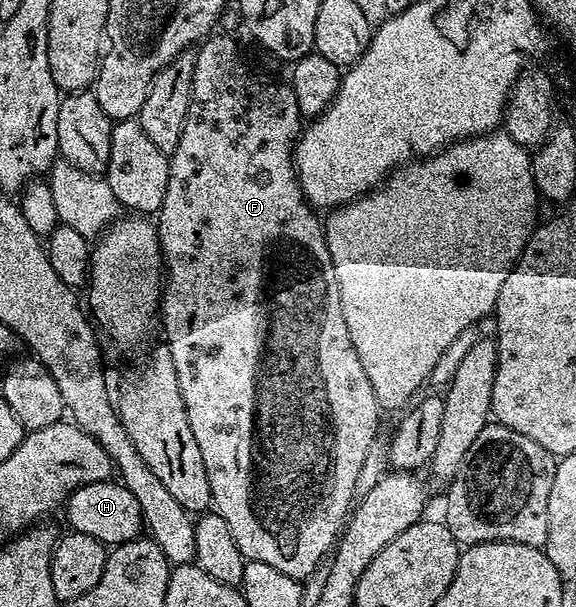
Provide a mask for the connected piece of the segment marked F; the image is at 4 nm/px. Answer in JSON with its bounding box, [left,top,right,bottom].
[158,33,382,581]

